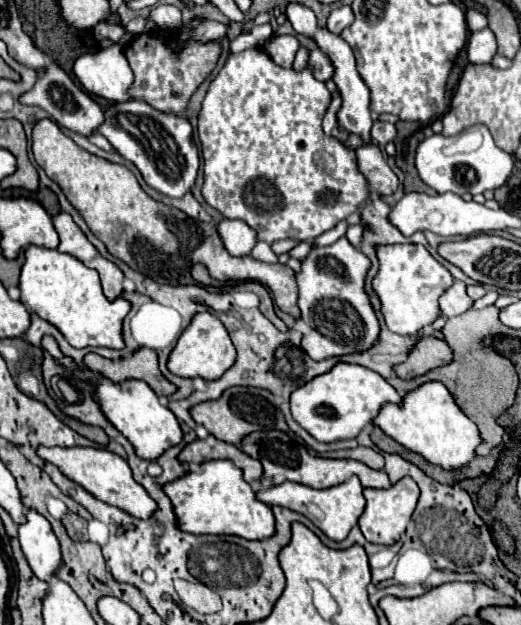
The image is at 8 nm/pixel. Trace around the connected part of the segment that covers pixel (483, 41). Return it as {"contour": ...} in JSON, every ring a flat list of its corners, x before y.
{"contour":[[490,28,470,32,468,38,468,60,472,64,490,64,496,56,496,38]]}

